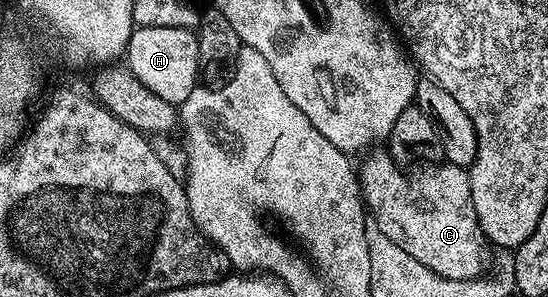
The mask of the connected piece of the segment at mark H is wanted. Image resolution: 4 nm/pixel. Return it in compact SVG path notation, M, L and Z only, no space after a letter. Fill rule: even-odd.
M136 27L128 42L126 66L150 93L173 105L184 103L198 86L202 66L195 30Z

